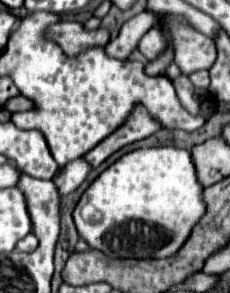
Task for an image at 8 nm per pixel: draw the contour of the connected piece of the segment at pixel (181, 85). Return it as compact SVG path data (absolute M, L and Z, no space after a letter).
M180 75L172 82L182 106L193 115L199 114L199 103L194 99L194 87L188 77Z

